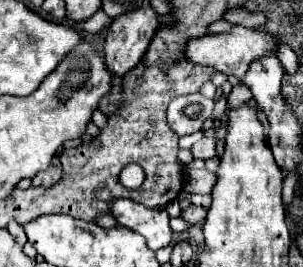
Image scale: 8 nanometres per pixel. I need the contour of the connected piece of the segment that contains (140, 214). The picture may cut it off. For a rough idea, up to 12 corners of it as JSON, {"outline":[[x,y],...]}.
{"outline":[[130,199],[114,201],[118,225],[140,233],[152,251],[172,239],[170,215]]}

